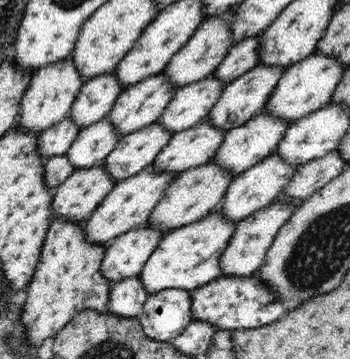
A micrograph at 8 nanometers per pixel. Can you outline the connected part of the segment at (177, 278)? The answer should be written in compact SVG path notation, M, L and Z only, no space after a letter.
M218 208L193 223L169 231L161 239L159 247L151 253L149 261L139 274L143 278L147 292L152 294L168 287L179 287L191 292L221 277L221 257L237 231L237 223L237 220L227 218Z

